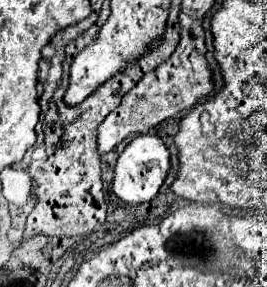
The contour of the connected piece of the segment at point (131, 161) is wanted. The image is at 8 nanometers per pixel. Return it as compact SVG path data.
M137 135L117 159L113 191L125 203L151 201L157 197L159 187L163 185L169 169L171 169L171 161L169 161L169 149L165 147L165 143L157 135Z

